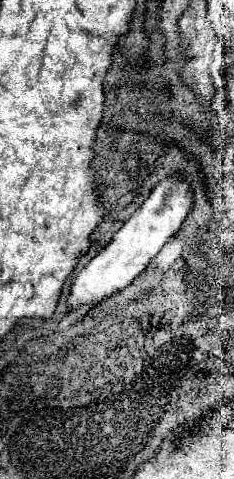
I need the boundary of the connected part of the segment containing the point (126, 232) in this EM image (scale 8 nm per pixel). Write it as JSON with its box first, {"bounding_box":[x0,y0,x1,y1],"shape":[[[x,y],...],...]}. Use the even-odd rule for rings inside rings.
{"bounding_box":[67,178,193,306],"shape":[[[167,178],[159,182],[149,198],[141,204],[141,208],[123,224],[119,232],[113,234],[111,242],[75,276],[71,292],[67,296],[69,306],[97,306],[119,290],[127,288],[133,278],[137,278],[147,268],[151,258],[155,258],[157,252],[169,242],[169,238],[181,228],[185,216],[191,210],[191,202],[193,194],[181,178]]]}

